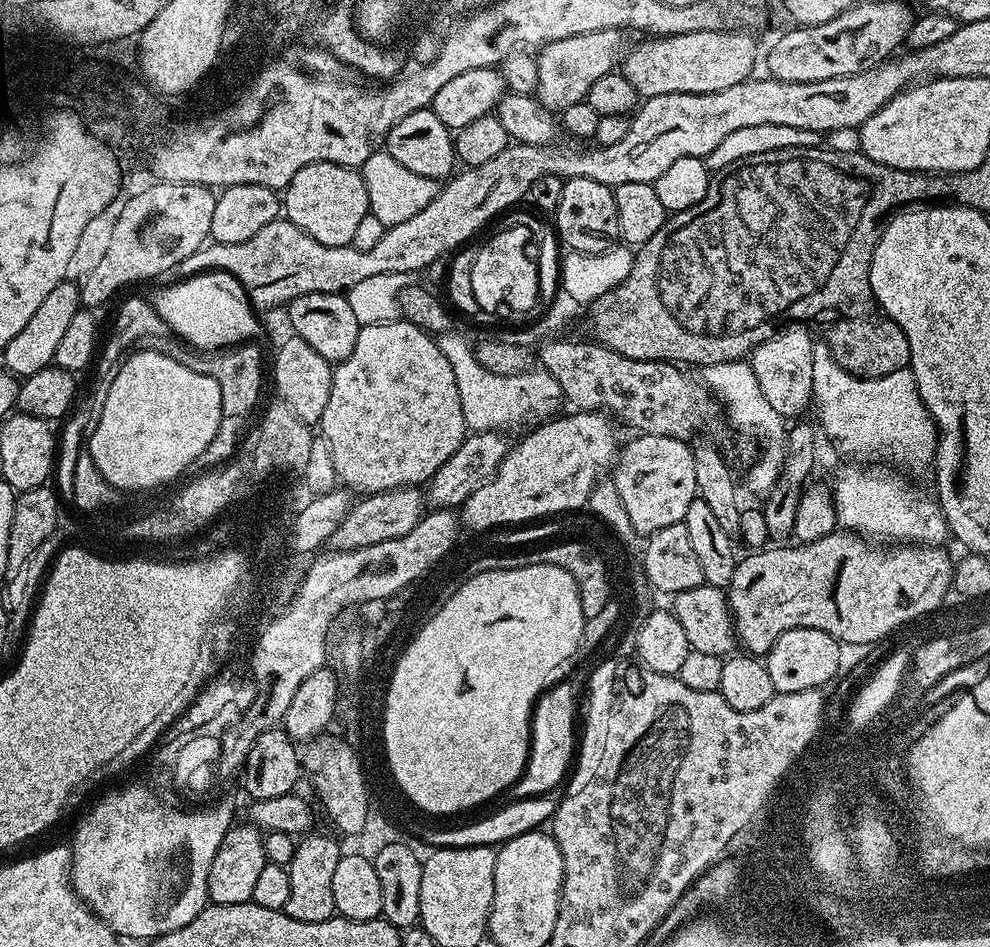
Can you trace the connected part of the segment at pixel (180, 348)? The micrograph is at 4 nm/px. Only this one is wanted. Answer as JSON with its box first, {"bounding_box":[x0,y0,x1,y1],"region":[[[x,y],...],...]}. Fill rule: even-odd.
{"bounding_box":[159,339,266,417],"region":[[[167,339],[159,344],[159,351],[190,366],[190,370],[198,370],[200,374],[206,374],[218,382],[222,390],[222,410],[225,416],[238,414],[247,417],[249,415],[248,411],[260,400],[260,391],[264,388],[264,376],[266,380],[266,364],[264,368],[264,356],[260,353],[259,343],[237,344],[230,348],[222,348],[219,352],[201,352],[189,350],[179,339]]]}

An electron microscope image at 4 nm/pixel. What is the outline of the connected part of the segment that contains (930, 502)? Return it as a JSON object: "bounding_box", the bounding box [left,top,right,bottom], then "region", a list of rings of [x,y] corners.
{"bounding_box":[834,468,950,546],"region":[[[844,468],[836,476],[836,484],[834,483],[834,495],[836,497],[836,519],[839,527],[844,530],[851,530],[857,534],[863,534],[868,538],[876,538],[872,536],[881,536],[884,542],[903,542],[905,544],[927,544],[929,546],[940,546],[945,543],[944,539],[949,539],[950,533],[948,523],[944,517],[944,512],[940,509],[940,502],[935,495],[923,492],[920,488],[915,488],[910,481],[904,476],[899,476],[896,472],[891,472],[888,468]]]}

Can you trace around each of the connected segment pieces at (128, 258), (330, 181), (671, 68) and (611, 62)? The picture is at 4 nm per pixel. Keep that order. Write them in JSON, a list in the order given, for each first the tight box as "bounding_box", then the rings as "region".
[{"bounding_box":[79,183,217,310],"region":[[[149,183],[149,188],[136,192],[120,208],[116,221],[112,224],[112,233],[108,236],[108,245],[104,253],[96,260],[96,265],[88,272],[84,281],[79,281],[80,303],[85,309],[100,310],[100,307],[127,284],[136,284],[139,280],[152,280],[163,272],[171,273],[190,254],[203,248],[210,237],[210,218],[214,218],[214,206],[217,193],[207,184],[161,184]]]},{"bounding_box":[282,162,370,246],"region":[[[334,162],[302,166],[283,189],[282,212],[294,226],[310,234],[314,242],[322,242],[322,246],[349,246],[358,226],[362,226],[362,218],[370,215],[366,182],[357,169]]]},{"bounding_box":[622,30,756,98],"region":[[[741,30],[644,38],[637,48],[627,49],[622,71],[630,86],[634,86],[636,93],[644,98],[658,94],[710,94],[726,90],[753,75],[756,40],[752,36],[755,35]]]},{"bounding_box":[535,30,625,110],"region":[[[602,30],[594,34],[578,34],[574,38],[562,38],[539,49],[536,65],[540,85],[536,87],[535,95],[540,103],[546,108],[562,110],[585,99],[590,86],[594,86],[594,82],[598,82],[602,74],[617,67],[622,49],[625,47],[624,40],[620,36],[623,35],[617,30]]]}]

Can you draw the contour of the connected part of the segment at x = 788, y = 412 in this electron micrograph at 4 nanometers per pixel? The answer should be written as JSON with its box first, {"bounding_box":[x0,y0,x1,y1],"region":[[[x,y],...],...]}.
{"bounding_box":[750,326,814,418],"region":[[[788,326],[783,330],[777,331],[766,342],[762,342],[750,354],[750,363],[754,370],[754,378],[758,378],[758,386],[762,390],[762,394],[766,398],[766,402],[770,402],[770,406],[774,406],[774,410],[782,418],[788,416],[796,416],[792,418],[800,418],[804,411],[809,411],[812,399],[812,379],[814,378],[814,362],[812,361],[812,353],[814,345],[812,345],[812,336],[807,332],[804,326]]]}

